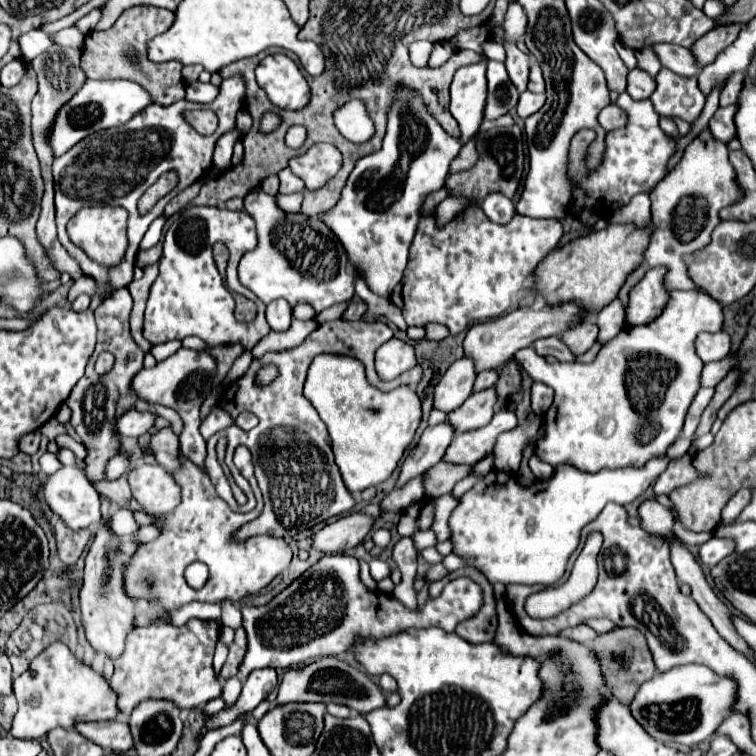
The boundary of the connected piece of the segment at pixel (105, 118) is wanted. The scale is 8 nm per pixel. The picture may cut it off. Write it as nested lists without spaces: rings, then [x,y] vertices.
[[[86,80],[82,84],[80,92],[76,92],[76,96],[72,96],[72,100],[68,100],[68,104],[64,104],[64,108],[60,108],[60,112],[56,114],[56,124],[52,124],[52,152],[54,152],[54,156],[62,156],[76,142],[90,136],[92,132],[114,128],[114,126],[128,122],[134,114],[144,110],[148,104],[152,104],[148,92],[142,86],[138,86],[136,82],[130,82],[130,80]]]

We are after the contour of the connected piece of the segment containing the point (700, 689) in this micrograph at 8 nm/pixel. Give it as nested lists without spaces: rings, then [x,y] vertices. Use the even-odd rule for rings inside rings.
[[[700,664],[676,666],[668,672],[652,676],[644,682],[630,706],[636,722],[656,740],[666,744],[698,744],[708,740],[726,718],[736,698],[736,684],[730,678],[714,674],[710,668]]]

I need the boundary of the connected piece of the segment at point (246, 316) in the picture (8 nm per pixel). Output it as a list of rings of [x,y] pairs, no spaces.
[[[238,296],[236,298],[236,318],[240,322],[250,322],[250,320],[254,320],[254,316],[256,316],[256,306],[248,298]]]

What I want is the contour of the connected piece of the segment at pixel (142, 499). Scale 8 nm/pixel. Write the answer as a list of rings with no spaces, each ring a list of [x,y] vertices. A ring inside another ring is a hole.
[[[140,464],[128,472],[132,496],[148,514],[166,514],[180,504],[180,488],[162,466]]]

